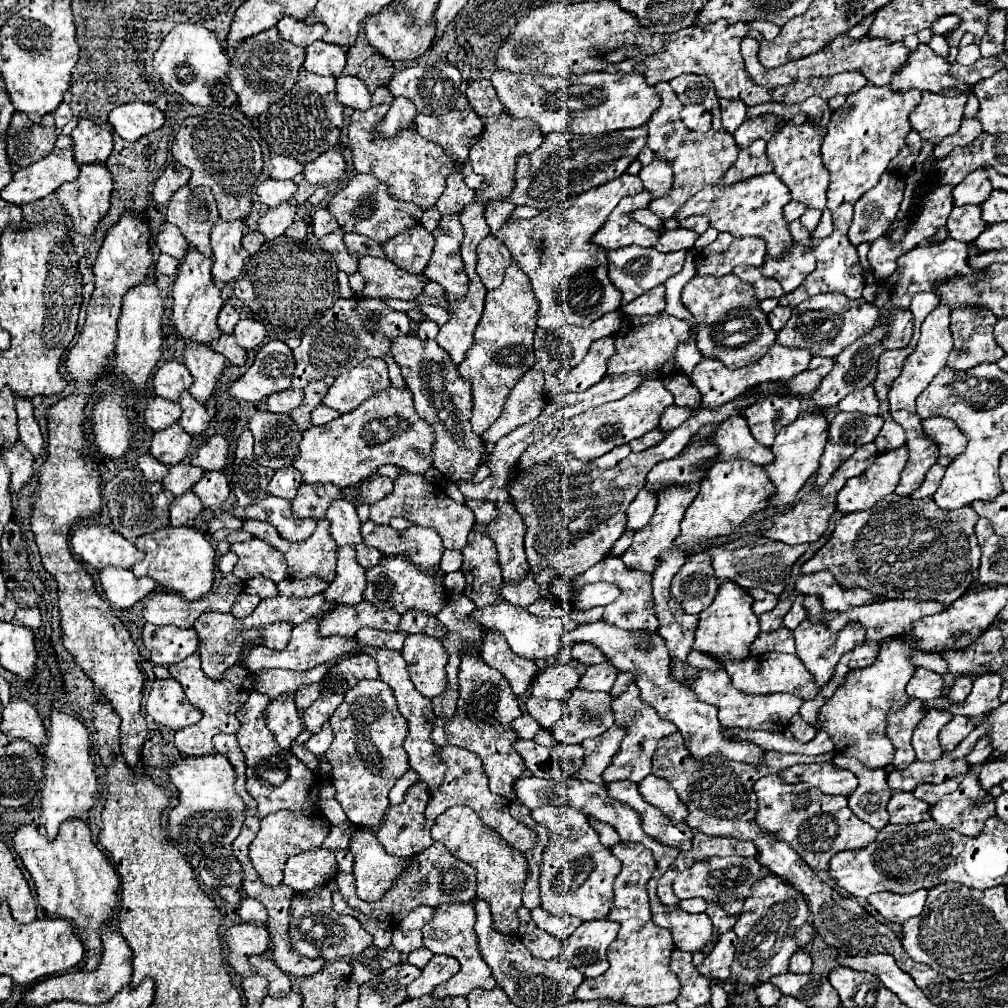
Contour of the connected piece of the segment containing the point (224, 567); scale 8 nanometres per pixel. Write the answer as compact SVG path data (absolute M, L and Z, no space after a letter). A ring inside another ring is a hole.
M228 552L228 554L224 554L224 556L220 558L218 568L222 570L222 574L224 574L224 576L226 576L226 574L232 574L232 570L234 570L236 562L238 562L238 556L236 556L234 552Z

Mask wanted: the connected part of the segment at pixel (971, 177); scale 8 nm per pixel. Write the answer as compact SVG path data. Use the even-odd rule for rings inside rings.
M980 170L970 172L956 188L954 188L954 204L964 206L964 204L982 204L992 192L992 184L988 180L988 174Z

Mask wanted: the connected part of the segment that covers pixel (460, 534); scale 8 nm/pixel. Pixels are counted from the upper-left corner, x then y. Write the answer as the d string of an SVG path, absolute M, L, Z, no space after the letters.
M400 472L400 476L394 482L394 492L390 496L386 496L384 500L378 500L370 506L370 520L374 524L388 524L390 518L394 518L394 516L404 516L418 526L434 528L440 534L444 548L448 548L448 550L462 550L468 544L466 538L476 520L474 512L466 504L454 502L446 494L444 488L426 482L424 476L410 476L408 472Z

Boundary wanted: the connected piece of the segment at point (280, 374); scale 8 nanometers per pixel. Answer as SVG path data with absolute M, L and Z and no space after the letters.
M268 342L256 354L248 372L230 386L230 394L246 402L264 402L270 394L288 390L294 374L292 350L280 342Z

